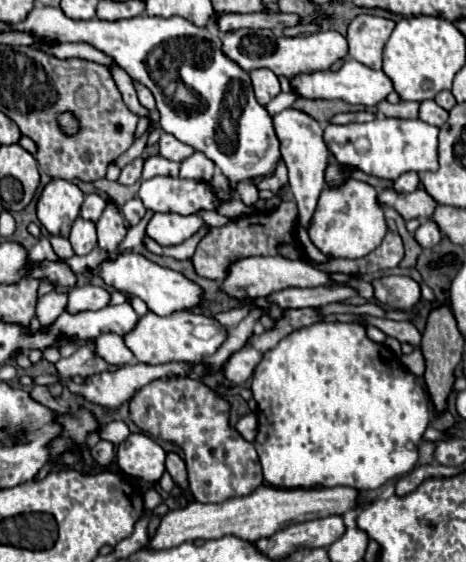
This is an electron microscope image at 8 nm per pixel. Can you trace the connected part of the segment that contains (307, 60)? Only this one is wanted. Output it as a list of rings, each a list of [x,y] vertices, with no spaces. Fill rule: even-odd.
[[[240,28],[234,32],[222,34],[222,52],[226,58],[236,62],[244,72],[256,70],[256,68],[268,68],[276,76],[298,76],[302,72],[316,72],[322,68],[330,68],[336,60],[348,56],[348,42],[342,34],[328,30],[328,32],[316,32],[310,36],[276,36],[272,30],[250,30]]]

